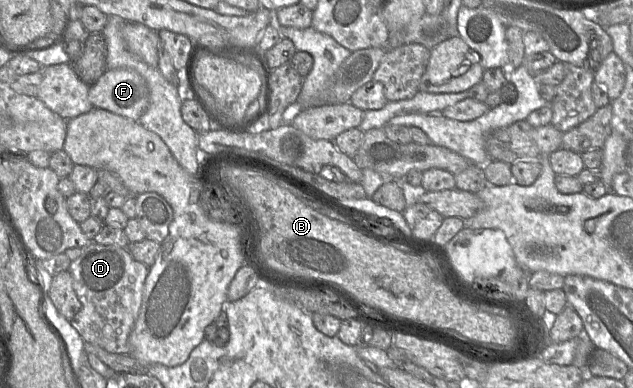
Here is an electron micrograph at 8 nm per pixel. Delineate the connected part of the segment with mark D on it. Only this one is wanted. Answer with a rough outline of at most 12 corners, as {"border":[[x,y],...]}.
{"border":[[92,240],[71,262],[85,342],[129,354],[149,267]]}

